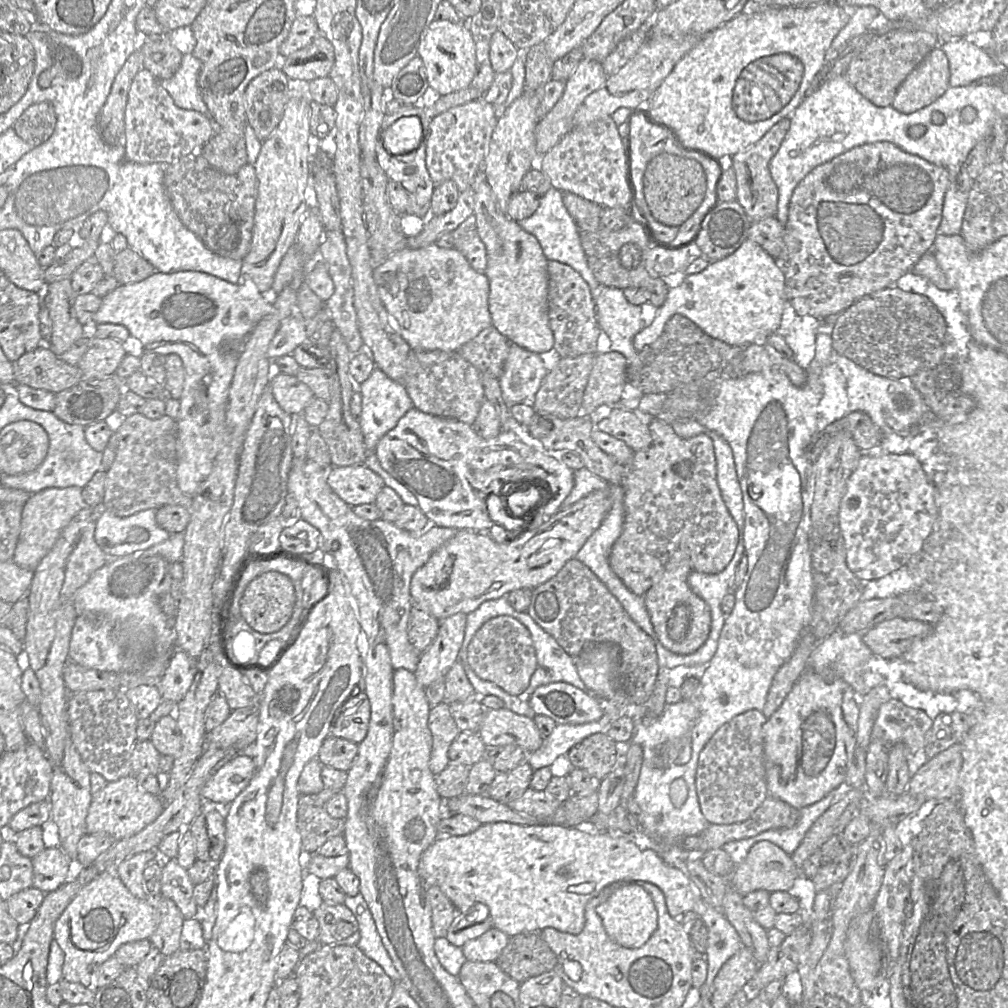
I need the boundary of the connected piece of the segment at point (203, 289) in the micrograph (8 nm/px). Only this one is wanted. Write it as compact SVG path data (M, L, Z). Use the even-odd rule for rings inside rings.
M154 270L154 273L143 281L118 285L102 297L101 306L94 314L92 328L104 323L122 325L128 329L133 347L162 355L177 354L181 358L185 369L185 382L176 419L177 482L186 495L194 495L209 476L225 438L229 389L240 355L236 352L222 353L222 343L231 341L246 344L257 324L272 311L272 296L262 294L251 280L232 284L199 271L162 273Z

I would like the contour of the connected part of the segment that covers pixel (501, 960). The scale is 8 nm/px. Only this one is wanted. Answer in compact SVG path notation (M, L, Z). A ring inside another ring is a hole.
M539 932L509 937L496 959L497 966L519 983L554 969L557 957Z

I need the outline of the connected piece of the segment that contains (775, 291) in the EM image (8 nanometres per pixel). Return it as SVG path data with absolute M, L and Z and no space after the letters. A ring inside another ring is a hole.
M746 239L732 254L710 264L701 272L687 275L680 285L668 287L664 304L655 308L651 322L633 338L633 346L639 351L653 343L661 334L677 337L684 326L694 323L707 335L725 342L732 347L742 347L753 343L766 343L766 338L779 328L783 310L786 306L784 272L780 263L770 256L756 242Z

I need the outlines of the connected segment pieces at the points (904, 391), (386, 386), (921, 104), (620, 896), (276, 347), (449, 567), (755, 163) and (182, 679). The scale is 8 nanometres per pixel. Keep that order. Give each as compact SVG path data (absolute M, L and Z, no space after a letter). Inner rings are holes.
M833 347L832 362L840 368L846 378L851 411L866 413L882 430L883 438L889 434L910 438L918 434L920 420L929 408L912 385L910 378L892 379L873 374L835 352Z
M375 367L368 379L360 385L357 385L357 389L362 396L362 413L359 418L359 424L367 448L367 458L364 465L377 473L384 480L386 486L395 490L404 504L418 506L418 500L415 495L381 467L375 454L379 440L397 425L400 418L403 417L407 411L414 407L404 384L392 380L382 370Z
M935 47L900 84L891 105L904 114L922 109L945 93L949 78L948 58Z
M636 883L624 885L614 891L603 903L596 907L609 938L626 948L644 945L657 928L657 911L650 895Z
M294 314L281 324L269 345L268 357L273 362L282 356L291 355L294 349L305 341L305 319L299 314Z
M608 486L606 489L589 493L567 508L561 508L538 528L525 531L507 543L495 542L488 533L459 530L413 574L410 583L413 603L425 604L428 611L441 621L459 612L469 614L483 602L498 599L513 590L533 589L555 576L562 566L573 558L610 509L611 493Z
M790 117L782 118L774 124L755 144L728 159L729 164L733 167L736 174L736 200L743 207L751 222L759 221L766 217L775 217L778 204L778 189L771 177L769 163L771 158L780 148L790 125Z
M176 648L158 685L162 699L179 703L188 692L196 673L197 660Z

